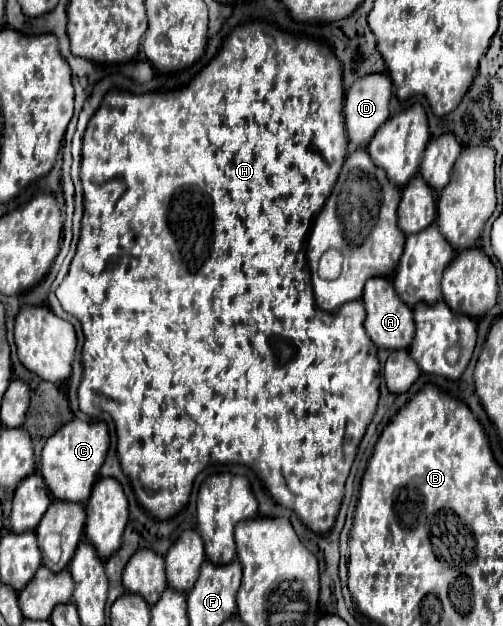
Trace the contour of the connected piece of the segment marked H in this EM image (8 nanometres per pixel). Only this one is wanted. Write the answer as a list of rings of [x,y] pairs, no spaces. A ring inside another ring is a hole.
[[[254,21],[238,25],[224,41],[220,53],[188,87],[142,95],[110,91],[86,127],[80,171],[84,187],[82,233],[70,271],[56,289],[56,297],[62,309],[82,323],[84,331],[84,379],[78,389],[80,409],[88,415],[104,411],[114,419],[122,471],[130,479],[138,503],[158,521],[168,521],[186,507],[196,475],[212,461],[238,463],[254,469],[274,501],[294,509],[300,521],[314,533],[328,533],[336,521],[344,497],[344,483],[376,411],[380,383],[376,347],[364,331],[362,301],[342,305],[336,313],[316,309],[304,255],[314,217],[318,217],[346,161],[348,137],[342,107],[342,67],[328,45],[308,43],[306,39],[280,33],[268,23]]]

